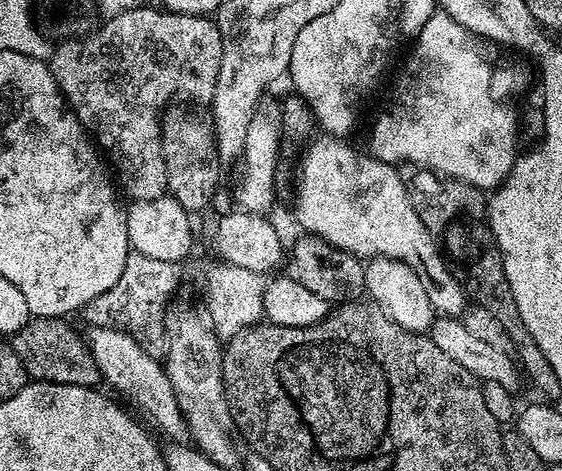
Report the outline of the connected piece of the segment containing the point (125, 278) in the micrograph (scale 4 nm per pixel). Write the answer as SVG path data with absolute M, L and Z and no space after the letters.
M128 252L121 279L113 283L109 291L101 291L97 299L89 299L89 303L81 311L81 317L91 325L128 333L142 349L152 355L162 354L165 349L165 318L172 304L171 296L179 289L183 267L178 261L149 259L149 255Z

